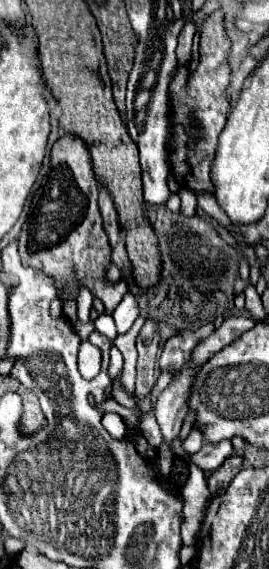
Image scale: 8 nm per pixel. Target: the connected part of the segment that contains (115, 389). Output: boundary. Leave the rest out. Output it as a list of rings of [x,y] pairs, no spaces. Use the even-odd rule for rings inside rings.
[[[117,377],[112,386],[111,394],[113,398],[121,405],[137,410],[136,400],[126,393],[126,391],[121,387],[120,377]]]

